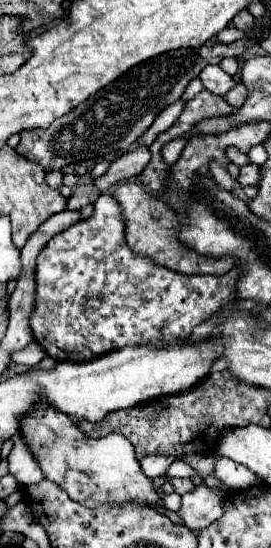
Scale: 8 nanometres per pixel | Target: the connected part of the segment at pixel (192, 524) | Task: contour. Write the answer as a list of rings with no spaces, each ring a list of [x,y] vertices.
[[[206,485],[194,487],[194,491],[182,495],[182,507],[178,515],[192,531],[200,531],[212,525],[224,513],[224,497]]]

